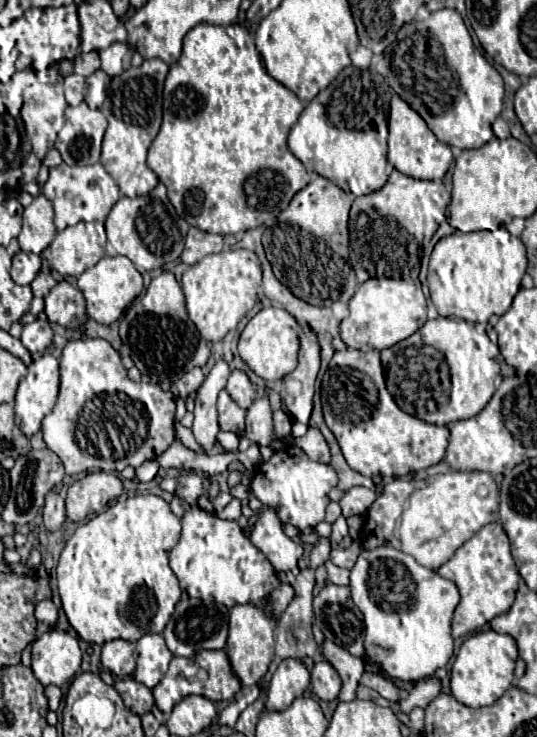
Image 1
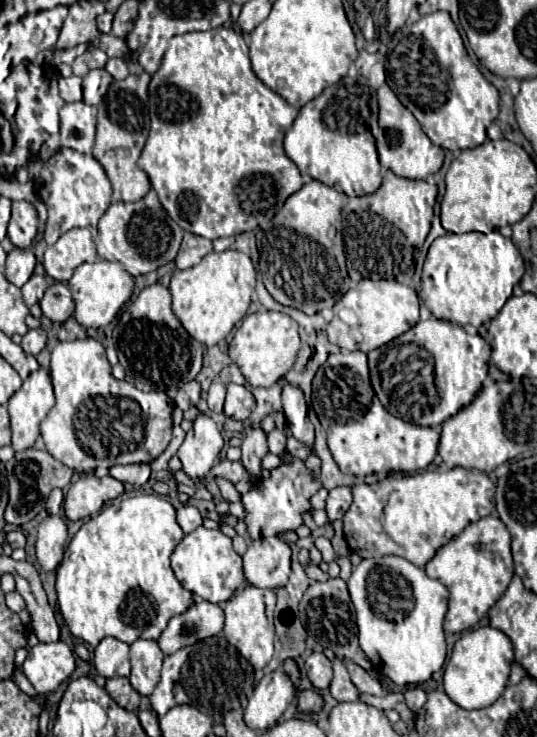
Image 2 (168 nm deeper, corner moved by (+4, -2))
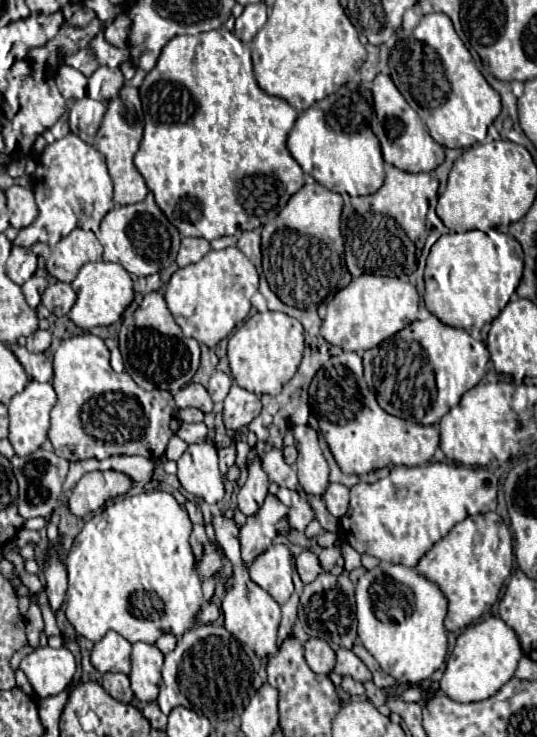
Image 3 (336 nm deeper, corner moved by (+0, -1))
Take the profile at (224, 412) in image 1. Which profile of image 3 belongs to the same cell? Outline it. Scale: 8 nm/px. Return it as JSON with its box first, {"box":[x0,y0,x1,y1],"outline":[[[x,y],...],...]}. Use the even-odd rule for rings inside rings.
{"box":[208,372,232,404],"outline":[[[214,372],[212,378],[210,378],[210,384],[208,384],[208,394],[210,394],[212,402],[222,404],[226,394],[228,394],[228,390],[230,390],[230,386],[232,386],[232,380],[230,380],[228,374]]]}

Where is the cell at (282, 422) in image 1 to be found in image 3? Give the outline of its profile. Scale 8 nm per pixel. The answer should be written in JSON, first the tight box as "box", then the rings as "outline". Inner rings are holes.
{"box":[262,448,298,490],"outline":[[[270,448],[262,456],[262,464],[264,464],[264,472],[268,474],[268,478],[272,482],[276,482],[278,486],[286,486],[286,488],[296,490],[296,486],[298,486],[296,470],[284,462],[282,448]]]}

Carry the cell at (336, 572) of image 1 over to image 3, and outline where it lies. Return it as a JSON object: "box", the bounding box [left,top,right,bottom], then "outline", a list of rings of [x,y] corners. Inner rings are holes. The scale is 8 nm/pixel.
{"box":[296,550,324,584],"outline":[[[304,550],[296,558],[296,568],[298,568],[298,574],[300,574],[300,578],[302,578],[304,584],[310,584],[316,576],[320,576],[324,572],[318,556],[314,552],[308,552],[308,550]]]}

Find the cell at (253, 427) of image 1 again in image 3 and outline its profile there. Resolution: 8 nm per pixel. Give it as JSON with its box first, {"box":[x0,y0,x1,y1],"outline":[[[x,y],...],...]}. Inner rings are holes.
{"box":[238,458,270,516],"outline":[[[254,458],[248,466],[248,480],[238,492],[238,510],[244,512],[246,516],[256,512],[256,508],[260,508],[264,496],[268,494],[268,484],[270,480],[262,470],[262,460]]]}

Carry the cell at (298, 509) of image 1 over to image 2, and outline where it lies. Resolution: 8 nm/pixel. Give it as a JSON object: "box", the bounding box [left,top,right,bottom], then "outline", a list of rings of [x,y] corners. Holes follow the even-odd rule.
{"box":[240,459,322,541],"outline":[[[294,459],[294,463],[284,463],[278,469],[270,471],[268,479],[262,479],[256,489],[250,489],[242,495],[240,503],[246,511],[244,523],[248,529],[248,537],[254,541],[256,537],[272,537],[282,535],[288,529],[298,529],[304,521],[304,511],[310,511],[310,497],[322,487],[320,479],[314,477],[300,459]]]}

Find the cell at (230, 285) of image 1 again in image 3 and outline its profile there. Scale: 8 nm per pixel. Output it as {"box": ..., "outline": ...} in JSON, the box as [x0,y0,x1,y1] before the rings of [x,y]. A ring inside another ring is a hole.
{"box":[164,246,258,348],"outline":[[[230,246],[224,250],[210,250],[200,262],[178,268],[168,282],[164,298],[184,334],[212,348],[248,316],[250,298],[256,290],[258,272],[254,264],[236,246]]]}

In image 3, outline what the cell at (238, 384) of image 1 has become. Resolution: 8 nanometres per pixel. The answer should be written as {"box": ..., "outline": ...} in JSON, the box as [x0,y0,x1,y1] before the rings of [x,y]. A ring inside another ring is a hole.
{"box":[224,384,260,430],"outline":[[[232,384],[224,400],[224,424],[228,430],[238,430],[242,426],[248,426],[260,414],[260,410],[260,396],[240,388],[238,384]]]}

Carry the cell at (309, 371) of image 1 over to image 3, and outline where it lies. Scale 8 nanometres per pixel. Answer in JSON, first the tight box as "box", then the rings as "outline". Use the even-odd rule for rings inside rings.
{"box":[294,424,328,494],"outline":[[[308,424],[294,426],[294,438],[298,448],[298,480],[304,492],[324,494],[328,488],[328,464],[318,444],[318,434]]]}

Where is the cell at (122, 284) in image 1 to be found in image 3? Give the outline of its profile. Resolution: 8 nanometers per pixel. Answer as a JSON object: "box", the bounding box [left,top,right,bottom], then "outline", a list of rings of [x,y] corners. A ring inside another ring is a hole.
{"box":[68,260,134,330],"outline":[[[104,260],[84,264],[80,268],[78,276],[74,278],[72,288],[78,294],[78,300],[76,300],[74,308],[68,312],[68,318],[84,330],[90,330],[94,326],[114,324],[116,320],[120,320],[122,312],[128,308],[128,304],[134,298],[132,278],[128,276],[128,272],[124,272],[124,268],[120,268],[120,264],[108,264]]]}

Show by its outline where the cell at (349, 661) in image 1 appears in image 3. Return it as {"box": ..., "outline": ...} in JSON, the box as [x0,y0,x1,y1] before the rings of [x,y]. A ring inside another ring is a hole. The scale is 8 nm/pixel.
{"box":[342,676,364,696],"outline":[[[348,676],[342,678],[342,690],[344,690],[346,694],[350,694],[350,696],[360,696],[360,694],[364,694],[362,682],[356,682],[356,680],[348,678]]]}

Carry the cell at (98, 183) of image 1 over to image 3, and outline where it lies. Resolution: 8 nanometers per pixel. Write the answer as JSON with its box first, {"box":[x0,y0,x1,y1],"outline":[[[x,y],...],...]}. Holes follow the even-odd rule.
{"box":[14,134,114,248],"outline":[[[68,134],[54,144],[48,144],[34,172],[34,196],[38,204],[36,224],[22,228],[14,240],[16,246],[30,248],[36,242],[54,246],[74,228],[96,230],[102,218],[114,208],[112,178],[104,156],[90,144],[84,144],[76,134]]]}

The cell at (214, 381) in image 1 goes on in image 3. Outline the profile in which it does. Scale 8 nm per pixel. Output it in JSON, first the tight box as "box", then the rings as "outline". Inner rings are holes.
{"box":[178,440,224,504],"outline":[[[214,440],[188,444],[188,450],[178,460],[178,480],[184,490],[204,498],[208,504],[222,500],[224,478],[218,470],[218,446]]]}

